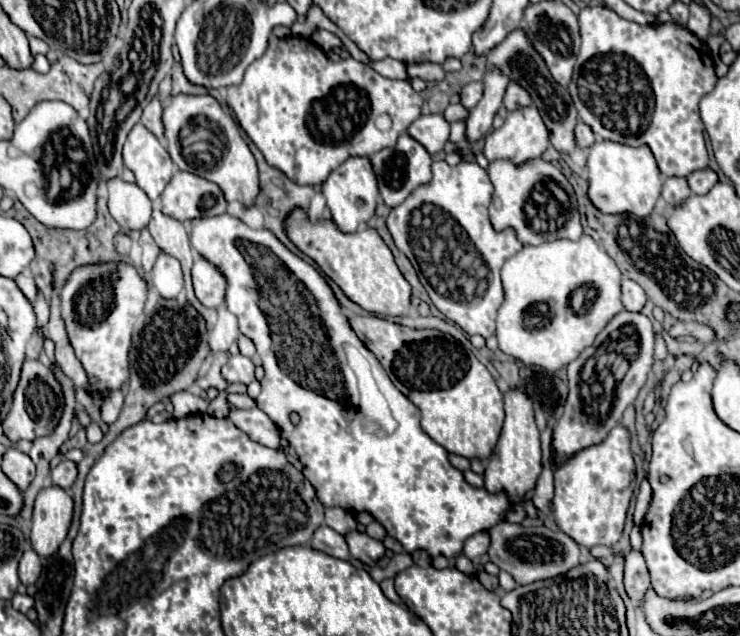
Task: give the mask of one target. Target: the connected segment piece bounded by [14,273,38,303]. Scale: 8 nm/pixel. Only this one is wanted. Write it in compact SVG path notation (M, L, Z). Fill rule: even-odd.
M20 273L16 279L16 285L18 285L18 289L24 293L24 297L28 297L28 301L30 303L34 303L36 301L36 283L34 283L34 279L32 279L32 275L30 273Z

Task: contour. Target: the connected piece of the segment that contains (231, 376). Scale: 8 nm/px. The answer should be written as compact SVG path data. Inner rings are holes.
M230 355L228 363L222 367L222 377L228 383L250 385L254 381L254 361L244 355Z

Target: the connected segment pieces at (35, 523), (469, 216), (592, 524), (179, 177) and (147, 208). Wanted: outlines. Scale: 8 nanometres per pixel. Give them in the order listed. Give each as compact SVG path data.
M44 487L36 495L32 511L32 547L50 557L58 551L72 521L72 497L62 487Z
M436 161L432 181L410 193L386 219L396 247L414 265L436 309L468 335L482 335L484 339L496 333L496 313L504 303L500 269L508 257L522 249L512 229L502 233L492 229L488 221L490 197L492 183L478 163L450 167L446 161Z
M614 427L600 445L582 449L570 461L558 467L552 465L552 471L552 517L558 523L558 527L566 535L570 535L578 545L588 549L594 545L616 545L622 535L626 511L636 485L628 431L624 427Z
M178 171L160 195L162 213L178 221L192 221L196 217L214 217L226 211L224 195L216 183L210 183L192 173Z
M120 177L108 183L108 209L110 215L118 221L122 231L142 231L146 229L152 205L146 193L136 183L124 183Z

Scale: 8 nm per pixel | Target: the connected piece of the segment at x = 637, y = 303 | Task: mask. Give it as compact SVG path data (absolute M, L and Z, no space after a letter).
M624 279L622 281L622 303L624 303L624 309L628 309L630 313L642 311L642 307L646 305L644 289L638 283Z

